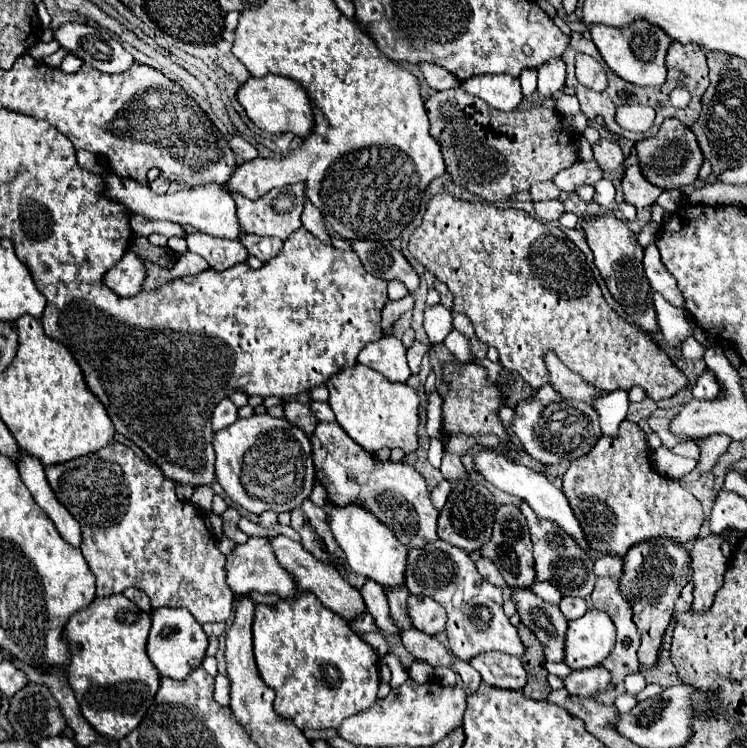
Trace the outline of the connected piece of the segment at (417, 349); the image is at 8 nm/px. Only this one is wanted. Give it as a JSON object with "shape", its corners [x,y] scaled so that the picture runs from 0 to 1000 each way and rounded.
{"shape":[[[553,460],[548,468],[545,468],[545,481],[548,481],[548,492],[550,492],[550,500],[556,503],[564,492],[564,481],[566,476],[572,473],[572,463],[569,460]]]}

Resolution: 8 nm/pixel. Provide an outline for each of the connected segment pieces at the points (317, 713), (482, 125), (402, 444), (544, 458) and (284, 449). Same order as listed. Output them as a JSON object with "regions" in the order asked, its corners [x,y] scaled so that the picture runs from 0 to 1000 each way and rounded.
{"regions":[[[[403,791],[400,797],[392,797],[392,799],[376,799],[365,810],[344,807],[341,810],[341,829],[339,829],[339,869],[341,869],[341,882],[344,882],[344,893],[347,893],[352,912],[357,917],[363,917],[371,928],[368,952],[376,952],[376,957],[382,957],[382,960],[392,960],[392,968],[400,976],[408,976],[408,973],[454,973],[454,968],[465,957],[473,957],[478,952],[497,947],[497,941],[505,936],[505,920],[507,920],[507,877],[505,877],[505,872],[483,850],[470,845],[470,840],[465,837],[459,824],[454,824],[451,818],[427,807],[427,802],[416,791]]],[[[617,118],[580,126],[569,136],[569,144],[577,163],[574,176],[590,193],[593,214],[596,214],[598,230],[604,233],[604,241],[655,270],[679,270],[687,259],[703,257],[719,243],[740,241],[743,233],[748,233],[751,227],[764,225],[767,219],[778,217],[772,179],[767,179],[759,171],[759,166],[754,163],[754,155],[743,144],[714,142],[708,147],[673,150],[673,147],[652,142],[647,134],[636,128],[628,128]]],[[[475,487],[446,500],[435,519],[440,521],[440,543],[448,551],[456,572],[491,604],[505,604],[513,596],[539,599],[545,607],[558,599],[558,545],[561,529],[553,519],[534,511],[521,511],[507,497]]],[[[738,513],[722,519],[714,532],[695,537],[681,578],[687,578],[695,586],[695,591],[711,612],[727,620],[770,618],[786,604],[791,604],[797,591],[805,586],[802,553],[791,548],[788,540],[775,540],[772,535],[748,529],[748,524]]],[[[360,553],[336,559],[320,559],[309,570],[299,572],[285,586],[288,607],[290,607],[290,644],[299,650],[304,663],[323,679],[347,687],[355,682],[365,682],[371,687],[390,684],[406,674],[406,668],[414,666],[419,650],[422,650],[422,623],[416,615],[416,591],[408,583],[406,575],[387,567],[382,559],[365,559]]]]}

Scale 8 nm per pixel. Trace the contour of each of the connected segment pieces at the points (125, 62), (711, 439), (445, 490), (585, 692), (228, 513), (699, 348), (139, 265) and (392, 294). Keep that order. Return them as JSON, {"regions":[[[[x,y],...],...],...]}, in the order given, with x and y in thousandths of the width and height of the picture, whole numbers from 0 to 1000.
{"regions":[[[[84,32],[71,43],[71,53],[133,96],[159,99],[178,86],[175,72],[146,43],[119,32]]],[[[957,580],[957,583],[946,583],[944,588],[933,588],[936,594],[936,618],[938,618],[938,628],[941,631],[952,631],[960,612],[973,602],[973,596],[979,594],[979,586],[976,583],[965,583],[965,580]]],[[[593,642],[580,658],[577,658],[577,671],[580,671],[580,676],[585,679],[585,682],[590,682],[593,676],[596,676],[596,671],[598,671],[598,663],[604,660],[604,644],[598,644],[598,642]]],[[[797,890],[797,893],[767,898],[754,912],[756,920],[764,925],[764,930],[794,933],[818,917],[818,898],[813,898],[813,893],[807,890]]],[[[304,679],[296,687],[296,693],[299,693],[299,711],[301,711],[301,717],[307,722],[312,722],[315,727],[328,727],[333,717],[320,709],[320,693],[323,693],[320,684],[315,679]]],[[[925,449],[925,452],[917,455],[917,463],[914,463],[912,473],[914,473],[917,479],[922,479],[922,481],[941,481],[944,468],[946,468],[946,465],[944,465],[941,460],[936,460],[936,457]]],[[[175,334],[138,369],[138,377],[146,388],[151,388],[159,398],[181,396],[189,390],[189,380],[194,372],[194,358],[186,342]]],[[[523,374],[523,377],[521,377],[521,401],[534,401],[534,398],[539,398],[539,396],[545,396],[542,380],[534,377],[534,374]]]]}

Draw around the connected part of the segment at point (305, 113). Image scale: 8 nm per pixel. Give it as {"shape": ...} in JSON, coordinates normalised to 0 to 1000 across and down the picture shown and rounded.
{"shape":[[[355,102],[355,104],[333,104],[317,126],[323,142],[328,144],[331,155],[339,166],[349,174],[376,179],[390,176],[400,184],[411,184],[419,176],[419,142],[408,118],[400,110],[376,102]]]}

